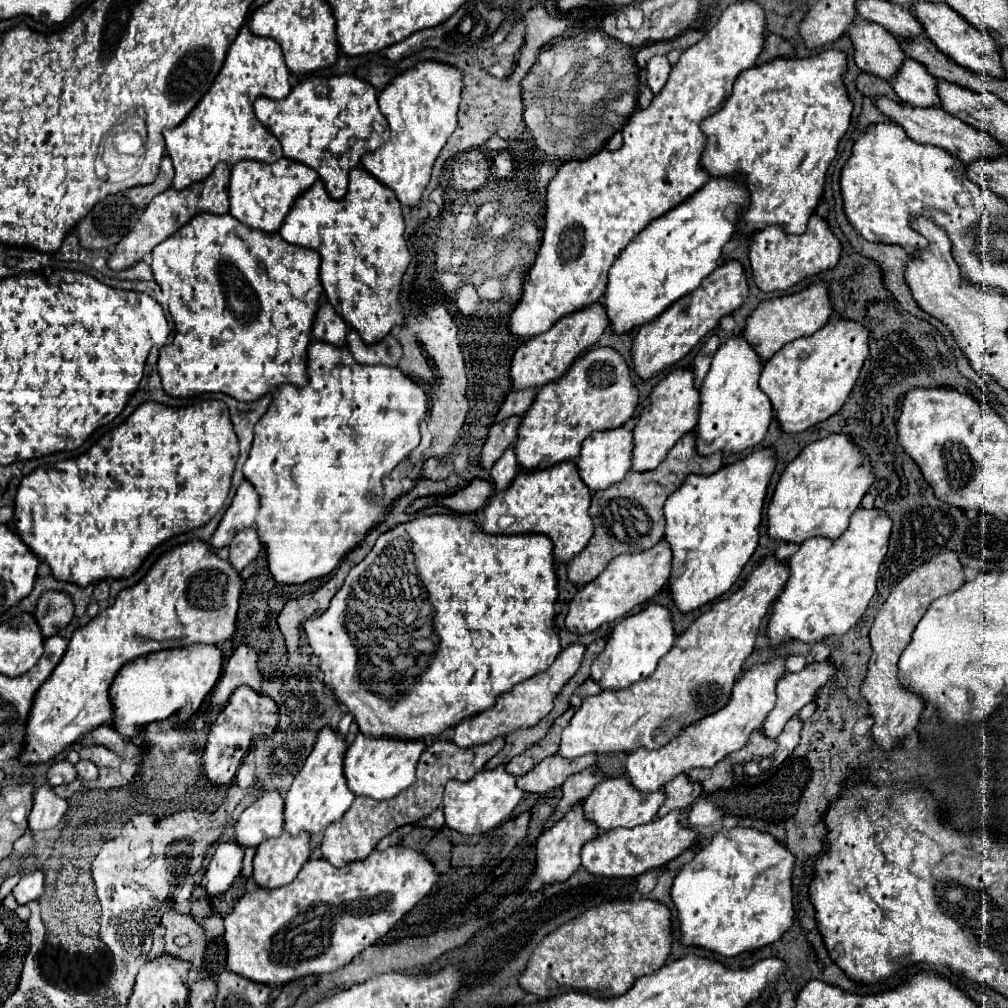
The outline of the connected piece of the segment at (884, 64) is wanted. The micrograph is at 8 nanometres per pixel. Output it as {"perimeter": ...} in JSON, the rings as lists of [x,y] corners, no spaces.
{"perimeter":[[[860,22],[858,26],[850,26],[848,34],[856,46],[854,62],[862,72],[888,82],[900,72],[906,54],[900,42],[882,26]]]}

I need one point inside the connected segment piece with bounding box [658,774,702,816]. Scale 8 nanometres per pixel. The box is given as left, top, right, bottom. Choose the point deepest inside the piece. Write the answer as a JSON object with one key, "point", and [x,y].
{"point":[680,793]}

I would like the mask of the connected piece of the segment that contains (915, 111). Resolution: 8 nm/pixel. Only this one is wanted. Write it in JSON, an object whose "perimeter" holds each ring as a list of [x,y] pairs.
{"perimeter":[[[878,98],[874,102],[890,120],[894,120],[896,124],[900,124],[906,134],[914,140],[914,142],[922,142],[922,144],[934,144],[940,148],[946,148],[952,156],[960,158],[964,164],[972,164],[978,162],[984,156],[1002,156],[1002,148],[1000,144],[996,144],[994,138],[986,136],[980,130],[974,130],[972,126],[966,126],[962,120],[956,120],[952,114],[944,112],[942,108],[912,108],[908,104],[898,104],[890,98]]]}

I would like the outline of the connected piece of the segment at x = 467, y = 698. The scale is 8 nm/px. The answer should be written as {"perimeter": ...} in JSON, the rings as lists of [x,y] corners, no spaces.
{"perimeter":[[[430,514],[390,528],[378,536],[370,554],[350,570],[344,586],[332,598],[328,610],[322,616],[304,622],[304,632],[312,652],[320,658],[324,684],[334,688],[338,702],[354,714],[360,730],[368,736],[398,736],[406,740],[438,736],[444,728],[456,726],[462,718],[488,710],[496,702],[496,696],[508,692],[514,684],[532,678],[536,672],[544,672],[560,654],[560,638],[552,624],[556,616],[554,604],[558,600],[558,578],[552,550],[552,542],[544,534],[486,534],[472,520],[448,514]]]}

